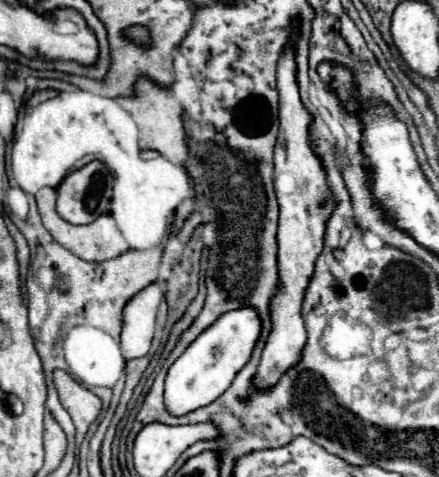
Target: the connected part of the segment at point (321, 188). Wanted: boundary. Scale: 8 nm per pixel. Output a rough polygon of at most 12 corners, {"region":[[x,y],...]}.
{"region":[[292,47],[278,65],[280,289],[254,379],[300,361],[302,299],[334,211]]}

